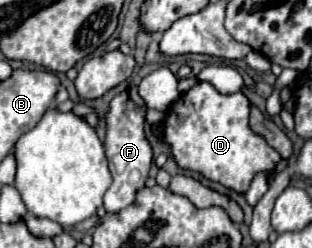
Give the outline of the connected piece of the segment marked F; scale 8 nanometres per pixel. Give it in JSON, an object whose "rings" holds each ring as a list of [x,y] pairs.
{"rings":[[[130,85],[126,91],[112,97],[110,107],[106,111],[106,137],[104,137],[104,149],[110,165],[110,173],[114,177],[112,185],[104,193],[104,209],[106,213],[118,213],[124,207],[132,205],[136,199],[136,193],[144,187],[148,179],[148,171],[154,159],[152,145],[146,137],[144,125],[146,125],[146,103],[138,95],[138,87]]]}

